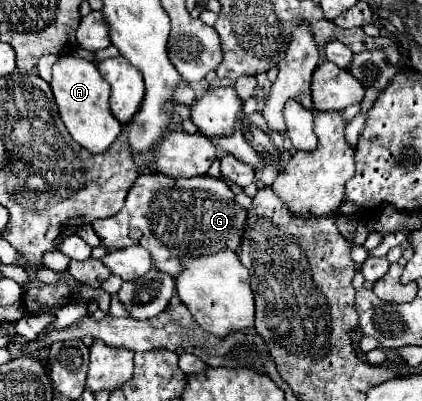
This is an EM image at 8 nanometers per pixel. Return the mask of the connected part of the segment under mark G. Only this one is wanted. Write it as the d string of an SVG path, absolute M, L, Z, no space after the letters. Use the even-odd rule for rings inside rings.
M151 173L137 177L123 209L109 219L93 221L93 229L107 249L125 249L131 245L145 247L151 253L153 265L175 279L181 273L181 259L185 257L205 257L221 249L237 251L245 221L247 209L235 201L235 193L223 179L209 175L173 179ZM131 229L137 229L139 235L133 237Z

